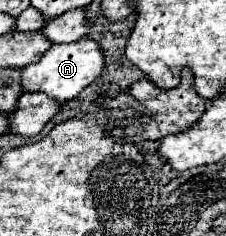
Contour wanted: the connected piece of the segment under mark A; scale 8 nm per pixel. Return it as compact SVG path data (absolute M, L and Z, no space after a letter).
M84 37L76 43L64 43L64 45L52 45L46 55L38 63L32 63L30 67L22 67L22 87L24 91L42 91L50 95L52 99L58 99L60 103L66 103L74 99L82 89L86 89L92 81L100 77L104 69L104 51L100 43Z

